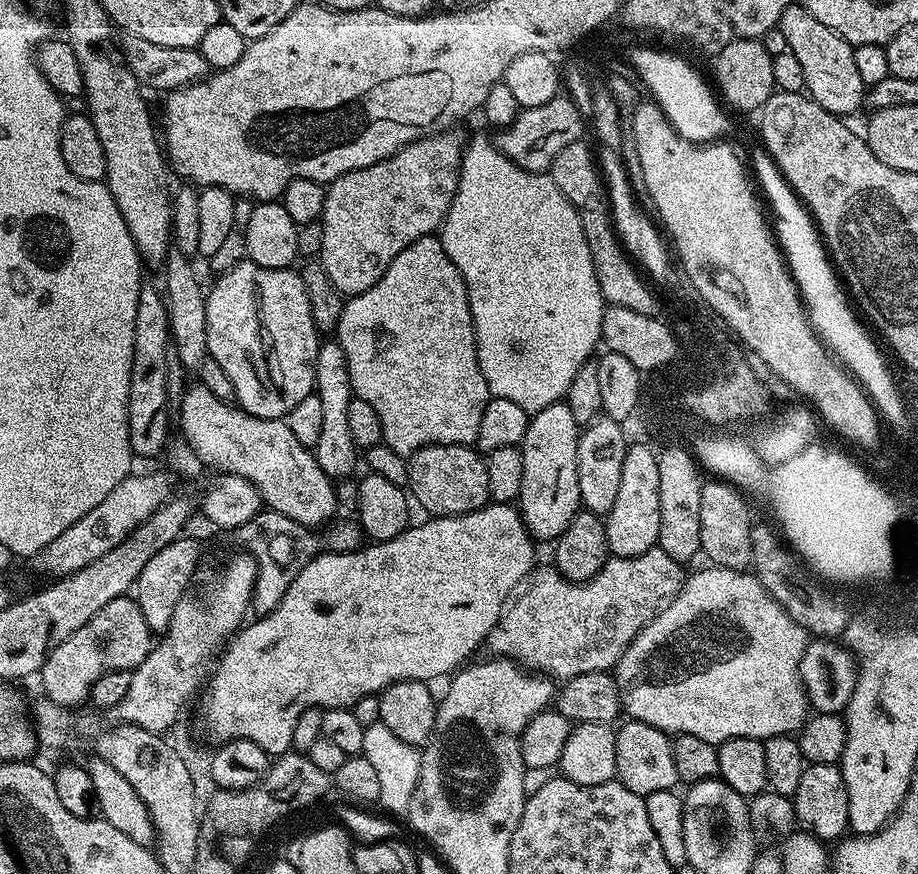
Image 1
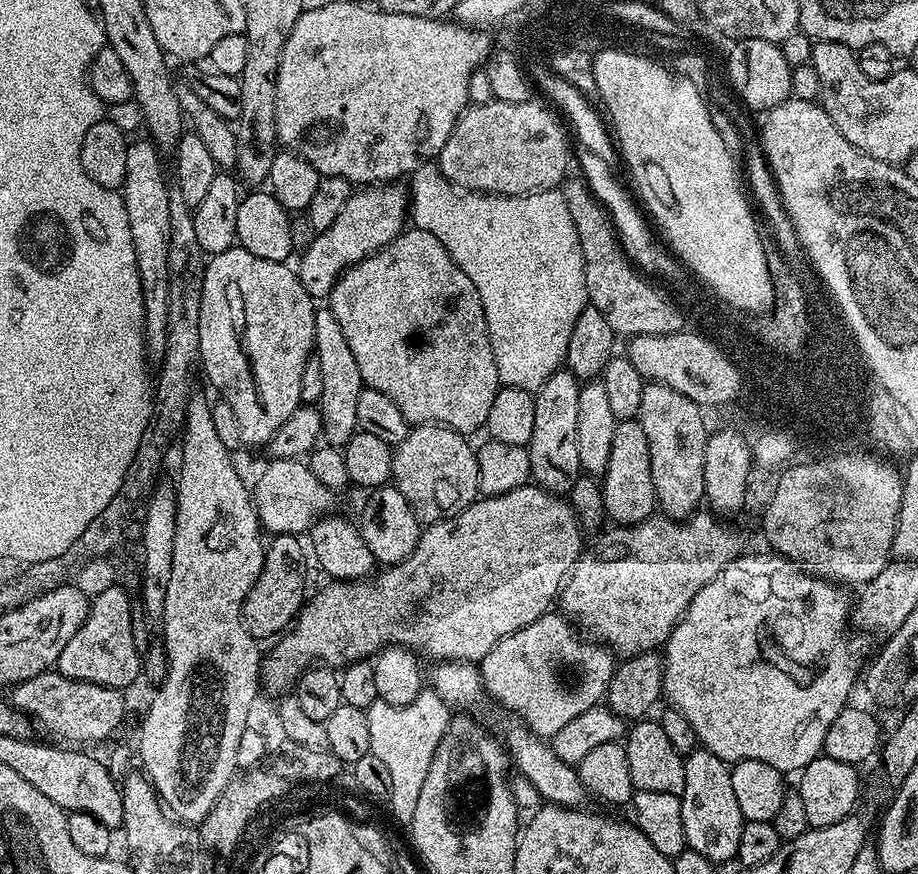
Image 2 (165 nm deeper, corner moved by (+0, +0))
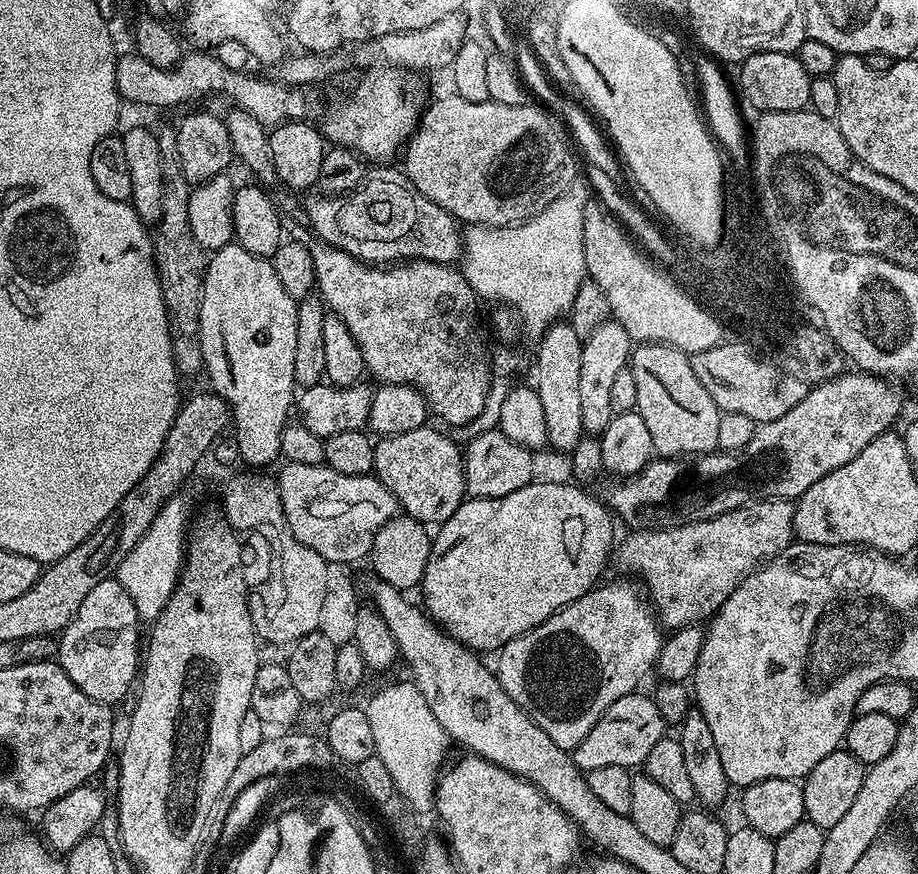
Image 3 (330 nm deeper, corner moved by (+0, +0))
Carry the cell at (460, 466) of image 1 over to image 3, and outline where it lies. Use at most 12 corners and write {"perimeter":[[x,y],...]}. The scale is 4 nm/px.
{"perimeter":[[433,426],[375,441],[374,475],[425,526],[466,499],[464,458]]}

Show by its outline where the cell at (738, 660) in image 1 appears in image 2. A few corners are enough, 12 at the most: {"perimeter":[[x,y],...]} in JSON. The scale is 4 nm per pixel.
{"perimeter":[[742,554],[664,643],[725,762],[799,773],[858,684],[850,600]]}

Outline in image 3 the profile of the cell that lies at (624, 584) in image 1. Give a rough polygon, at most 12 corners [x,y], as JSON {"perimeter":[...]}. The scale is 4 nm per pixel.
{"perimeter":[[793,501],[632,530],[614,564],[675,630],[793,543]]}

